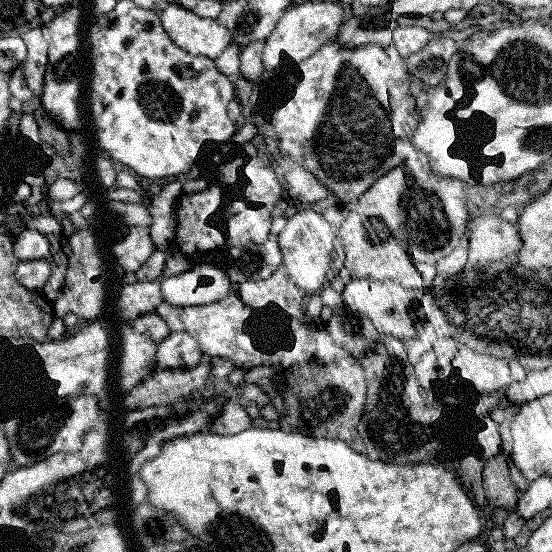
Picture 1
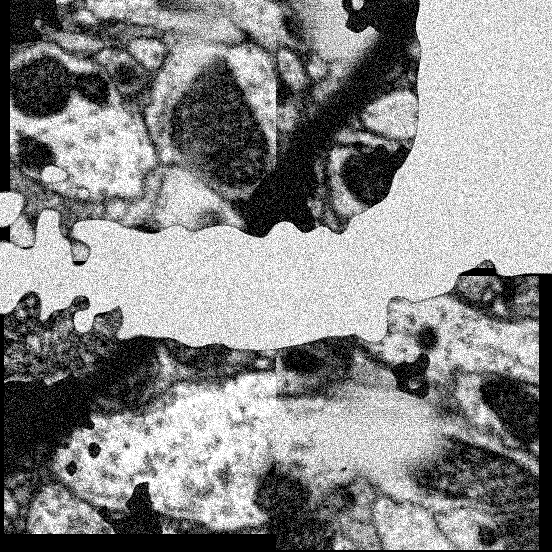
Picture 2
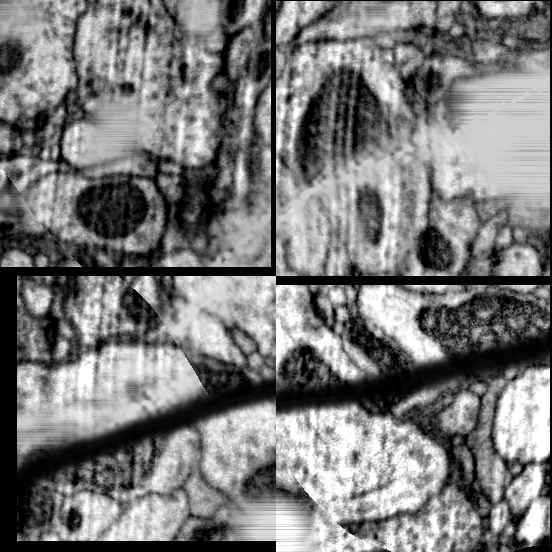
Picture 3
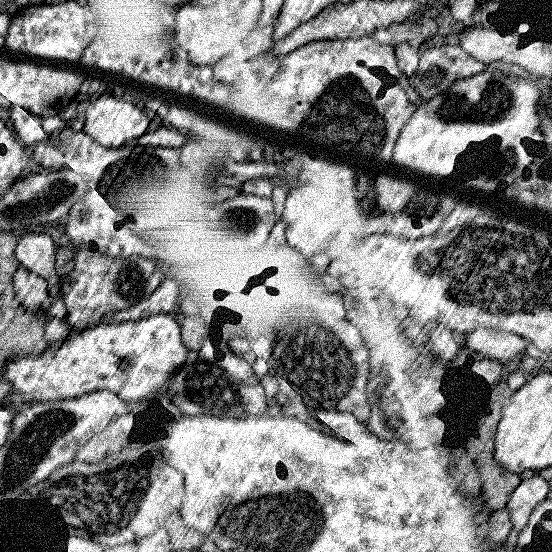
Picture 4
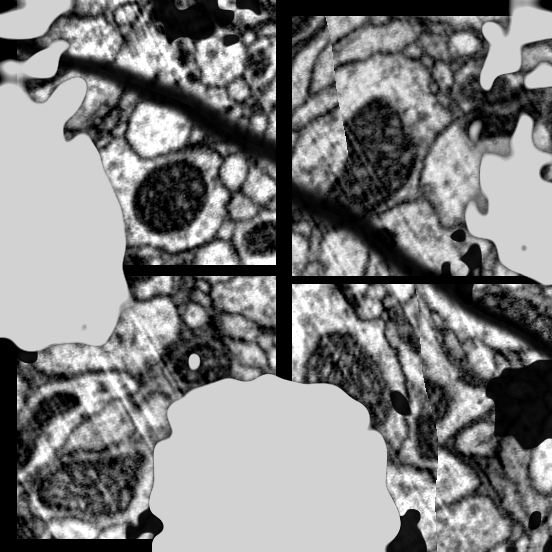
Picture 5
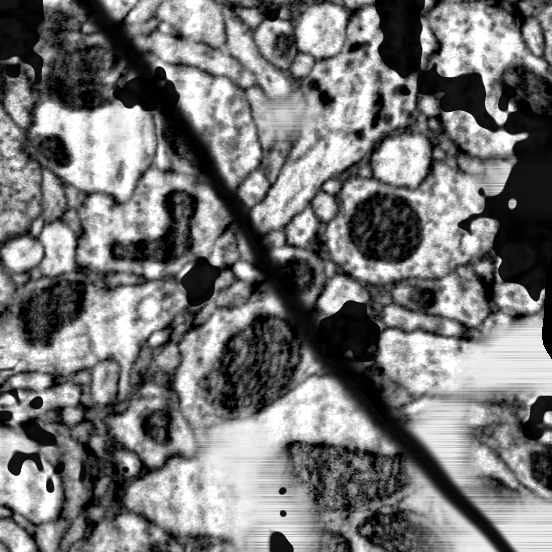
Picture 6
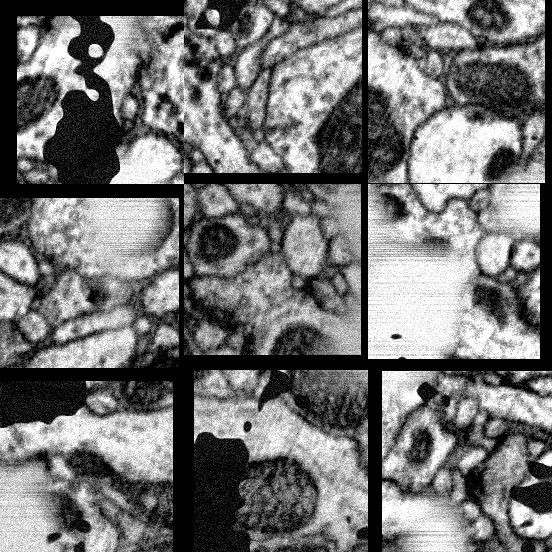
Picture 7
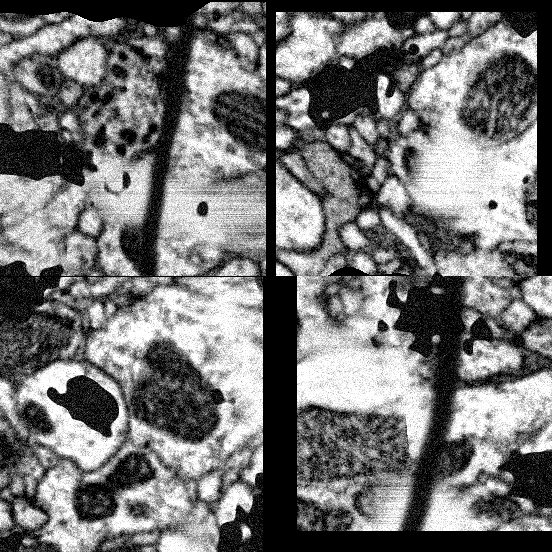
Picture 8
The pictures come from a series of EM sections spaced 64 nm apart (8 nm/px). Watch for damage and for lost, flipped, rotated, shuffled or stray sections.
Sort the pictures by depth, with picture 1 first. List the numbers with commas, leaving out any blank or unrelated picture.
1, 2, 3, 4, 5, 6, 7, 8

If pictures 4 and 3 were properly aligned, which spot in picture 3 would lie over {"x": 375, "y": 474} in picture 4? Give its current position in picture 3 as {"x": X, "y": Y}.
{"x": 334, "y": 419}

